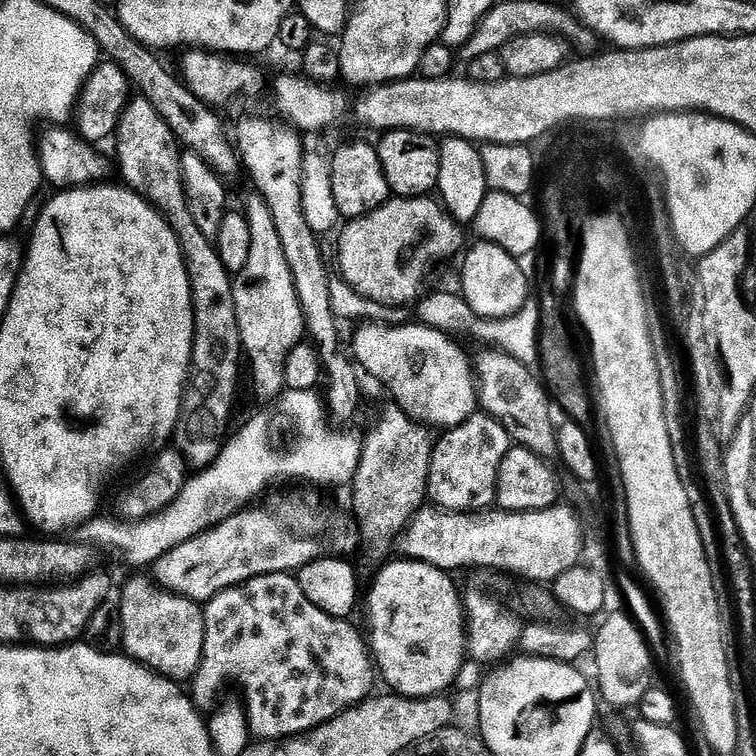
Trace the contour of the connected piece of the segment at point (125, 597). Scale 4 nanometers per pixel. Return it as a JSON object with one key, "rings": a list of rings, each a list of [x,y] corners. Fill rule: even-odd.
{"rings":[[[132,580],[124,588],[119,600],[120,625],[124,631],[122,648],[131,659],[136,660],[146,668],[151,668],[167,680],[177,682],[191,681],[204,657],[204,609],[195,600],[184,596],[175,596],[165,592],[163,588],[149,584],[144,580]]]}

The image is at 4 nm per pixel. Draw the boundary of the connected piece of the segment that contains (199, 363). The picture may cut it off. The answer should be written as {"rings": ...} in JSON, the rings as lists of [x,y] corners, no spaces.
{"rings":[[[129,99],[124,113],[120,115],[115,140],[115,159],[118,161],[118,172],[124,175],[123,183],[131,191],[145,197],[174,230],[190,278],[194,306],[192,367],[184,404],[180,407],[174,444],[189,469],[203,470],[210,467],[224,449],[224,441],[230,432],[228,423],[232,420],[232,407],[236,404],[236,387],[240,384],[242,345],[232,289],[234,276],[226,270],[226,266],[222,266],[222,258],[214,242],[198,230],[194,214],[190,214],[184,189],[184,171],[180,169],[182,145],[170,126],[166,126],[162,114],[158,114],[148,100]]]}

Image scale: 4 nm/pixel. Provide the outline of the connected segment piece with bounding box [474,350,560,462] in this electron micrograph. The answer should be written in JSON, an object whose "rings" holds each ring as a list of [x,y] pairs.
{"rings":[[[495,350],[485,353],[485,356],[480,361],[477,359],[474,364],[478,377],[479,407],[487,415],[493,416],[519,447],[538,454],[543,460],[559,461],[557,421],[552,420],[554,404],[541,377],[529,365],[518,362],[518,358],[510,358],[506,353]]]}

